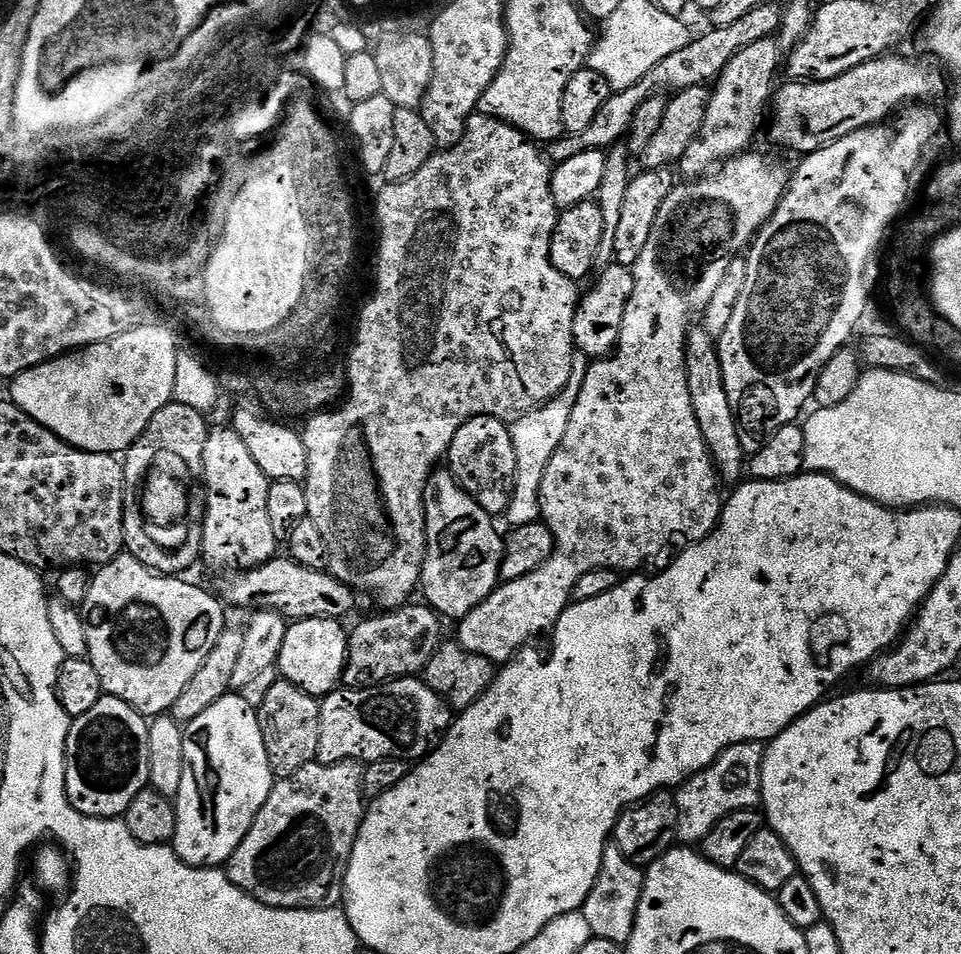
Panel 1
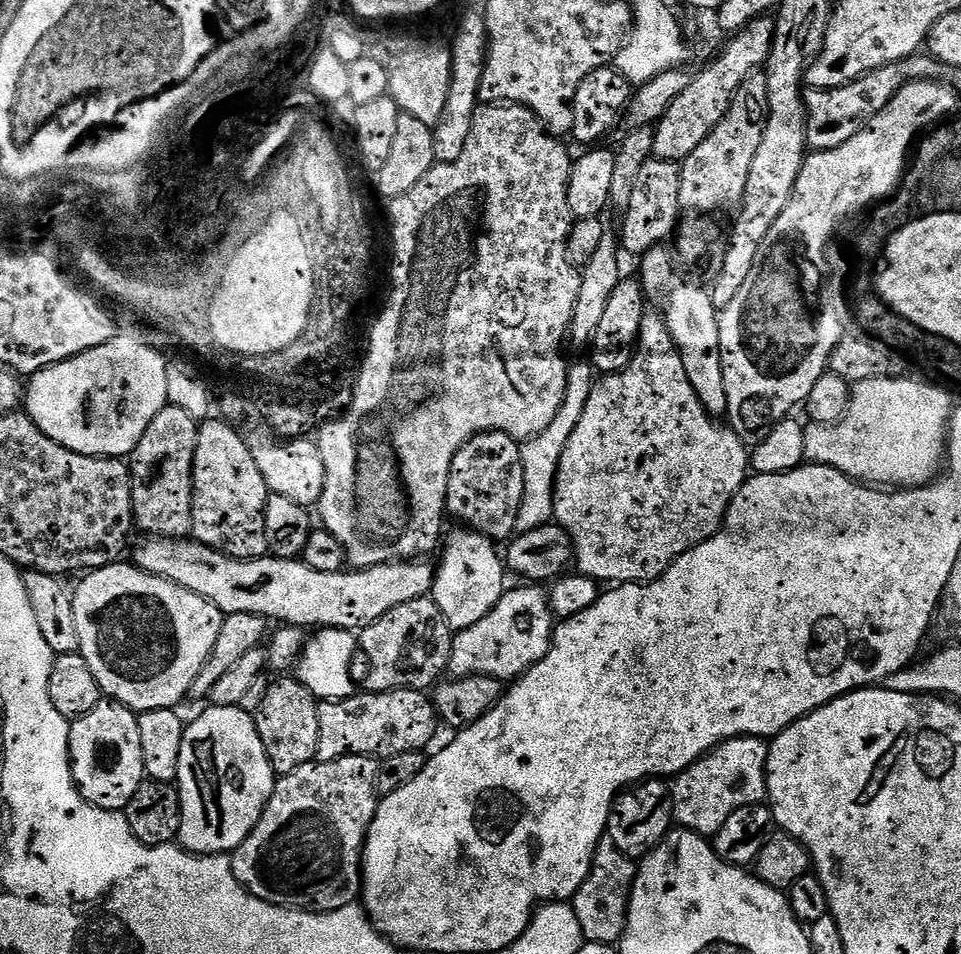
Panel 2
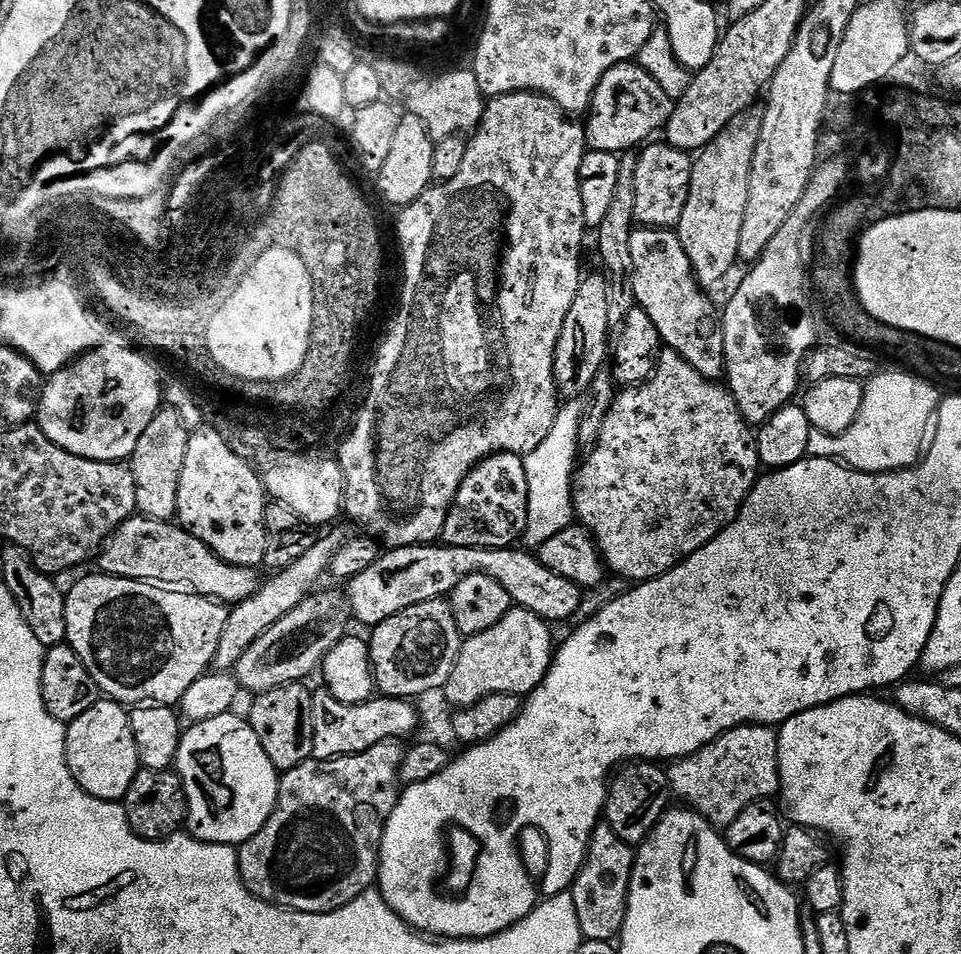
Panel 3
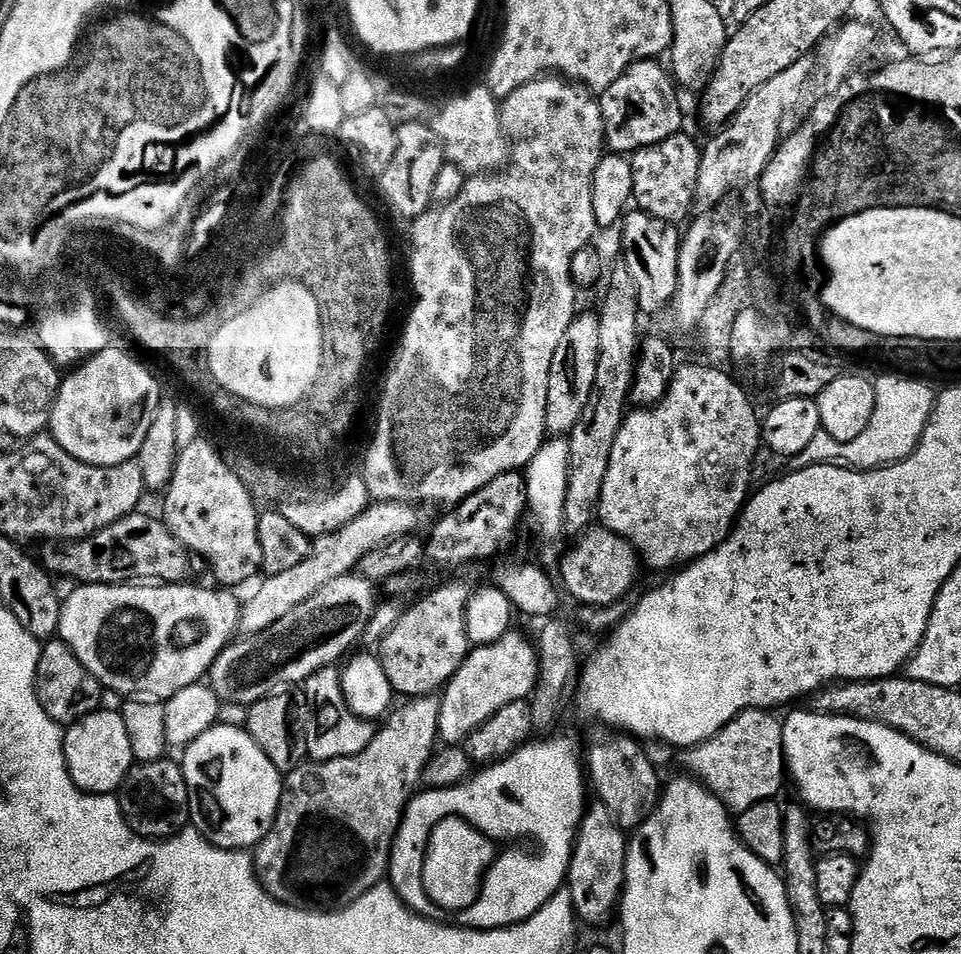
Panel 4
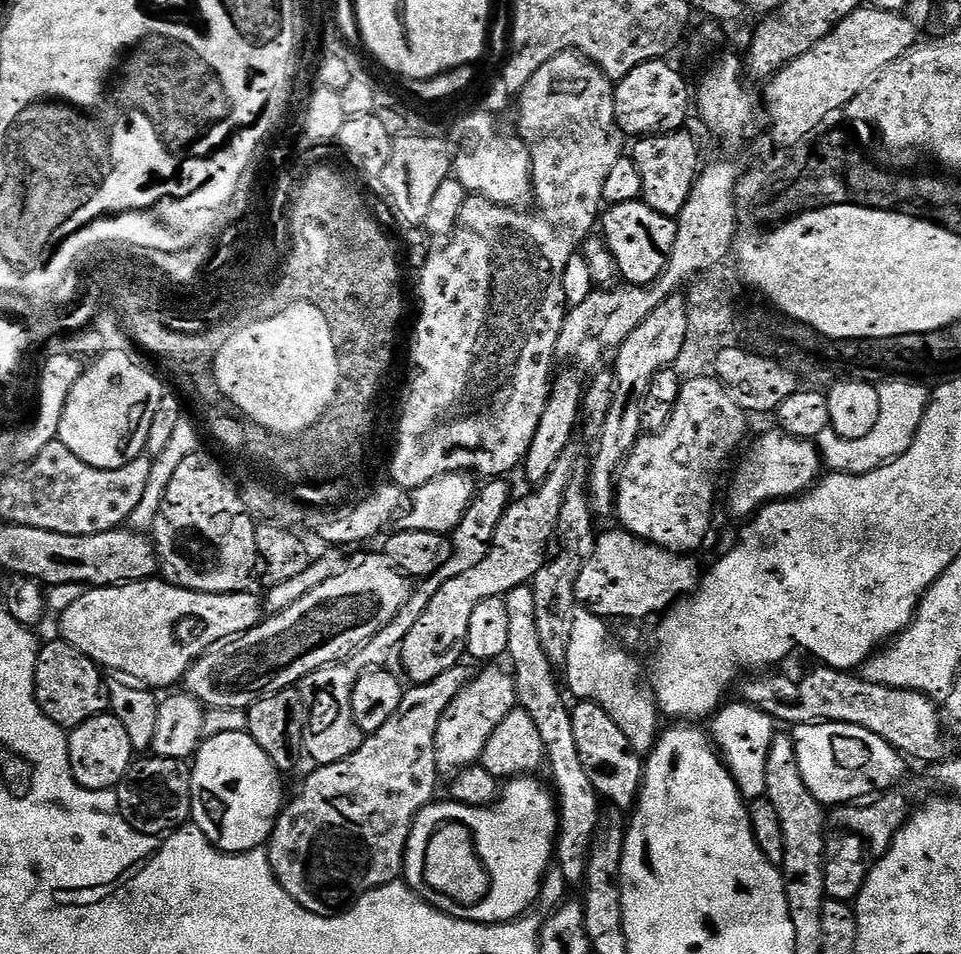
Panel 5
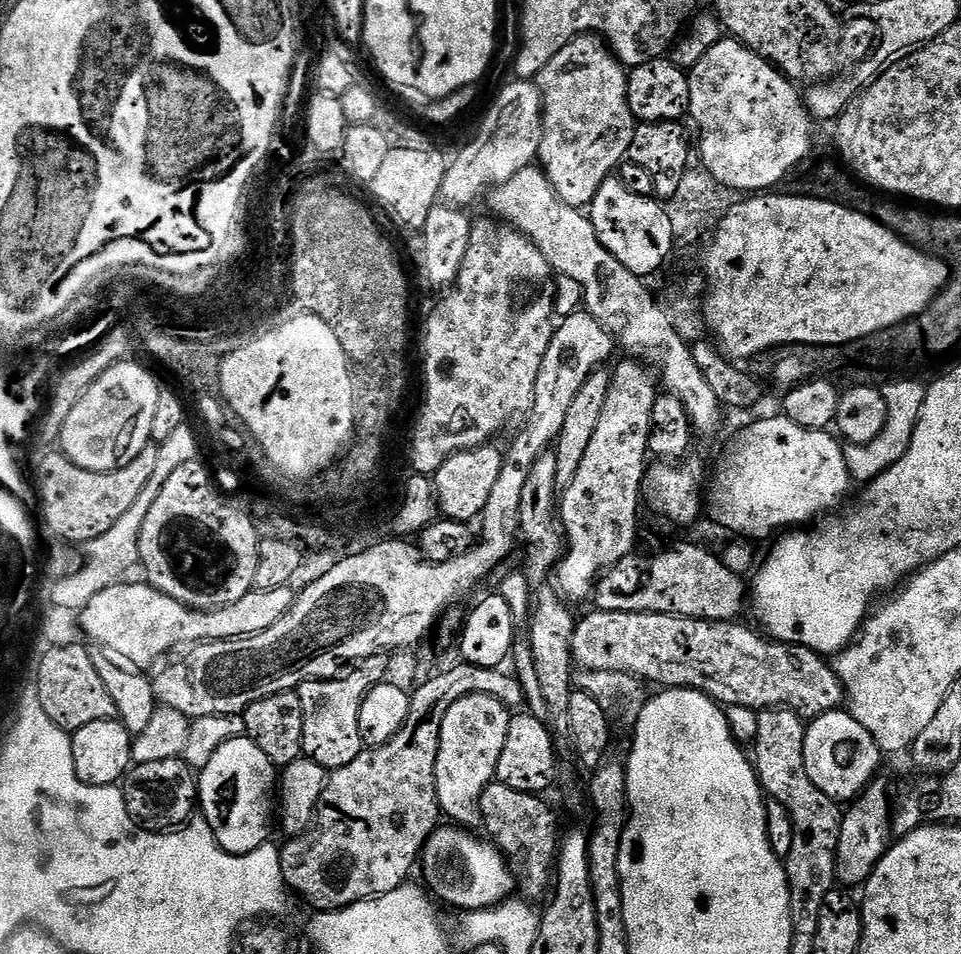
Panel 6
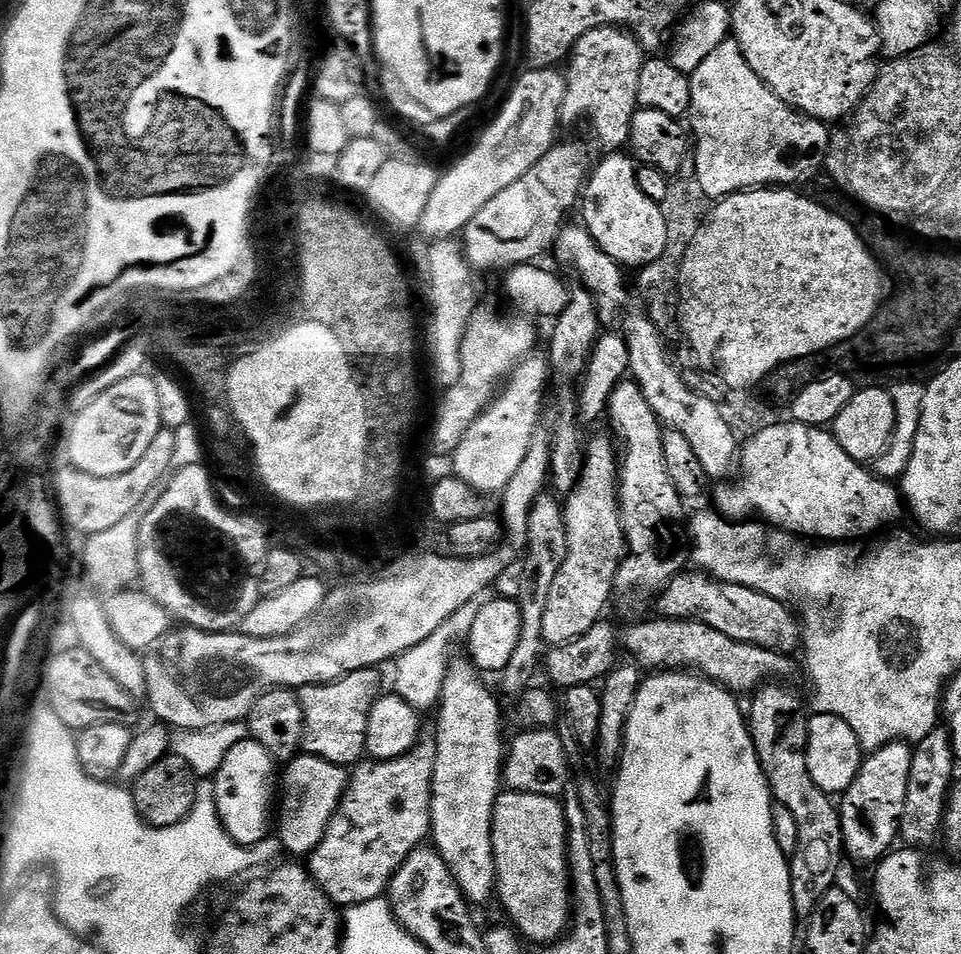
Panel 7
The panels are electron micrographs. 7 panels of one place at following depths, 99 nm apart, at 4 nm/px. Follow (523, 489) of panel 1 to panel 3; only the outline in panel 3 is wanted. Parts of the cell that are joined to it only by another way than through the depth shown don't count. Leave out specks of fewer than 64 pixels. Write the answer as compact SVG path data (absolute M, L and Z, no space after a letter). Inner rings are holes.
M580 400L567 401L554 418L550 434L546 434L546 439L523 457L529 487L529 518L522 540L529 549L538 550L550 538L554 538L554 534L562 534L562 530L566 530L574 522L572 481L582 452L578 426L583 413L584 405Z

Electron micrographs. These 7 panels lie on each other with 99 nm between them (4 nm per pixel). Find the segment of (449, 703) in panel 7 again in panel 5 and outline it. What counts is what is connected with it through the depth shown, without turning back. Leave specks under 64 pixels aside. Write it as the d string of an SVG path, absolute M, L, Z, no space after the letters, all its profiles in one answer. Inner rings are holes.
M500 666L485 667L488 669L478 673L477 676L475 673L469 679L468 685L452 699L450 706L442 714L442 722L438 722L438 734L436 735L436 766L441 773L455 774L461 768L468 768L477 763L490 734L494 734L494 726L498 726L498 722L502 722L502 718L506 718L506 714L510 714L510 710L517 707L515 680L505 669L503 672L502 669L496 667Z

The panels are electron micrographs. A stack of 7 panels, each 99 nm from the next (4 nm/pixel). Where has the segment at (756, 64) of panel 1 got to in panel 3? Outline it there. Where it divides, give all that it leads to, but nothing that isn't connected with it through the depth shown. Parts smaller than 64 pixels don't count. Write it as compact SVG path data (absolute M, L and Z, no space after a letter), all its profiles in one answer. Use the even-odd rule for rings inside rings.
M753 106L738 113L730 123L704 148L692 161L690 174L690 194L686 198L686 210L682 210L682 218L678 225L678 235L686 250L686 258L690 258L692 273L701 288L711 290L735 264L738 264L740 247L738 237L742 235L742 214L746 214L746 202L750 194L750 170L754 162L754 150L758 146L758 138L762 134L762 118L764 108Z

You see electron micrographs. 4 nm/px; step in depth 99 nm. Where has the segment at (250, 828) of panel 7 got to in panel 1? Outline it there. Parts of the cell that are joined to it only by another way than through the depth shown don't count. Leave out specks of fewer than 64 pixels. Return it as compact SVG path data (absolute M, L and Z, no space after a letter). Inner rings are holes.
M229 694L218 698L210 710L198 714L198 718L183 725L183 729L184 773L182 786L174 798L178 826L171 847L192 868L220 868L227 865L234 850L238 850L258 810L262 810L266 798L272 793L274 777L262 742L260 718L257 709L246 702L243 694Z

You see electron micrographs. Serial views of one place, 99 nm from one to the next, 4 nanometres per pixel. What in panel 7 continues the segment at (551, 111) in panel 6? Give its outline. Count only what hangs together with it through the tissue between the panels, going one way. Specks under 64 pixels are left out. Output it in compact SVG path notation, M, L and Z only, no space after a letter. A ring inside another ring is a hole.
M619 27L595 28L590 30L573 46L566 61L566 83L564 101L560 107L560 119L566 125L576 124L580 119L589 120L596 136L608 147L608 150L620 150L628 144L628 135L632 129L632 119L638 111L638 77L642 75L642 66L646 53L631 32Z

